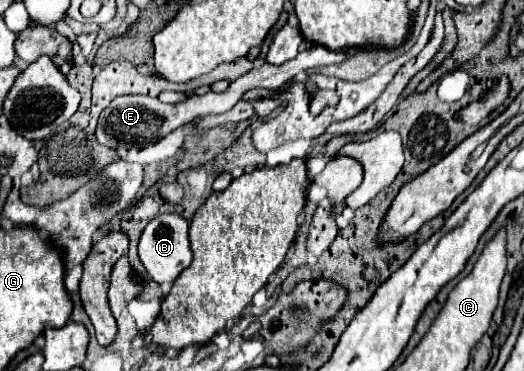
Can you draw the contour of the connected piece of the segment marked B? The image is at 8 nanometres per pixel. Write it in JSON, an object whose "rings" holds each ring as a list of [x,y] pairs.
{"rings":[[[160,214],[142,232],[140,246],[138,246],[140,260],[148,274],[158,282],[158,284],[172,284],[178,274],[190,266],[192,262],[192,252],[190,252],[190,242],[188,242],[188,222],[178,216],[178,214]]]}

